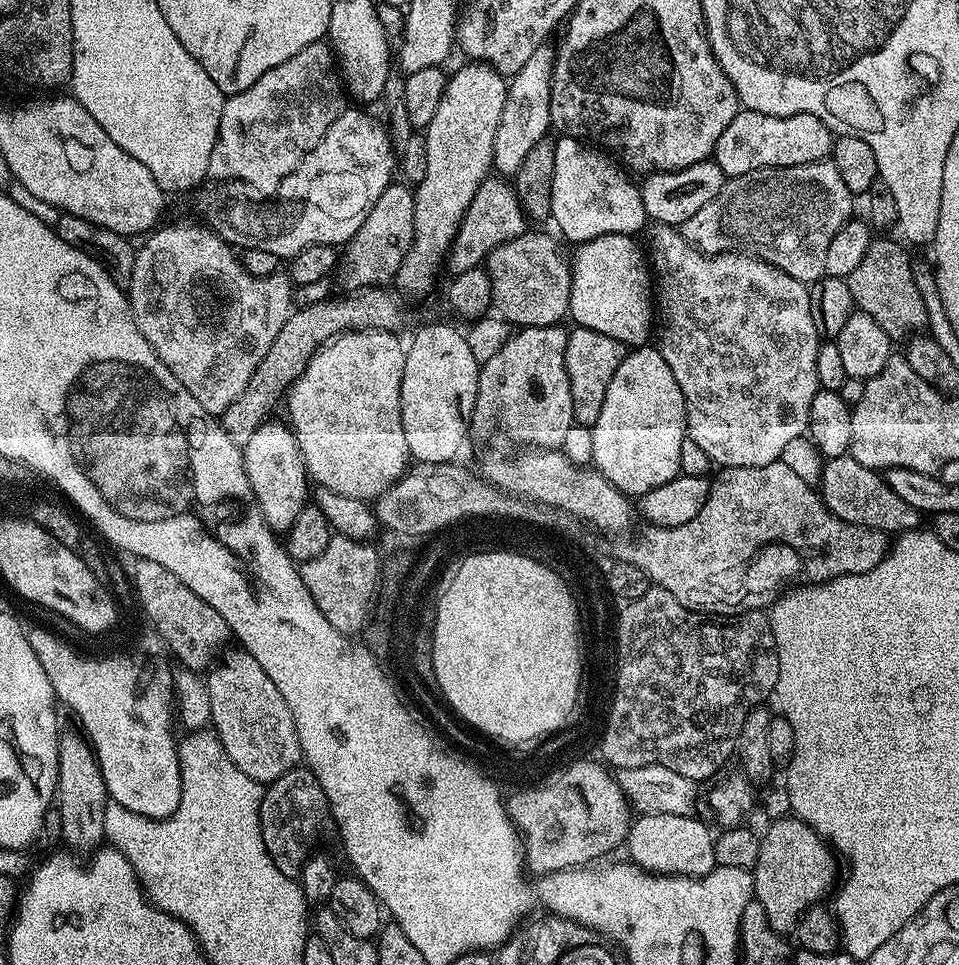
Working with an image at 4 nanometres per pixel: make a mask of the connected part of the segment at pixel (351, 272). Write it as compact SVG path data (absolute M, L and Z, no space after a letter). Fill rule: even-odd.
M393 182L388 185L386 190L382 190L382 198L374 202L370 214L366 214L366 222L353 235L352 239L346 245L348 251L348 261L343 261L342 272L344 268L344 280L348 283L349 289L354 288L374 288L387 285L395 281L398 270L406 258L406 254L412 245L414 238L414 192L407 183Z

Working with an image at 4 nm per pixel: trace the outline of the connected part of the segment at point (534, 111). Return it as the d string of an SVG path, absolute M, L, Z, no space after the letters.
M545 46L534 50L534 55L508 80L508 93L504 95L502 118L494 134L492 168L500 174L514 174L522 166L526 154L534 150L538 141L545 139L552 128L550 114L550 86L552 85L552 61L554 52Z

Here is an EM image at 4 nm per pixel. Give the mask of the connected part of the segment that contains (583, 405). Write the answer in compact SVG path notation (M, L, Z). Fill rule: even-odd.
M576 326L569 331L566 374L570 380L570 402L575 423L591 426L598 422L598 414L602 414L602 402L606 402L606 386L610 386L610 378L614 378L614 370L618 370L625 355L626 345L606 334L598 334L598 330Z

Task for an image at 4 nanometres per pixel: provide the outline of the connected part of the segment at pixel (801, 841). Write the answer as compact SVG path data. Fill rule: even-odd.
M776 819L767 826L769 828L760 836L758 862L752 877L754 898L762 902L762 910L766 910L766 918L772 929L781 934L788 934L788 931L791 933L797 927L800 916L806 909L823 901L820 899L827 894L828 887L830 892L837 879L837 861L829 845L803 820Z

